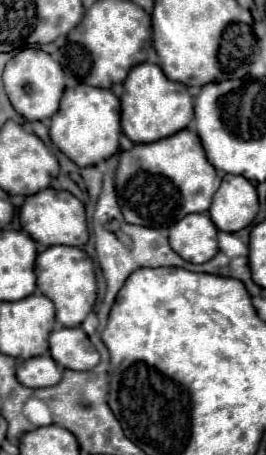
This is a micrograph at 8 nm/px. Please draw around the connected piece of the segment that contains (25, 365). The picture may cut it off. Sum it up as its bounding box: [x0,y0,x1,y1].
[16,355,62,387]

